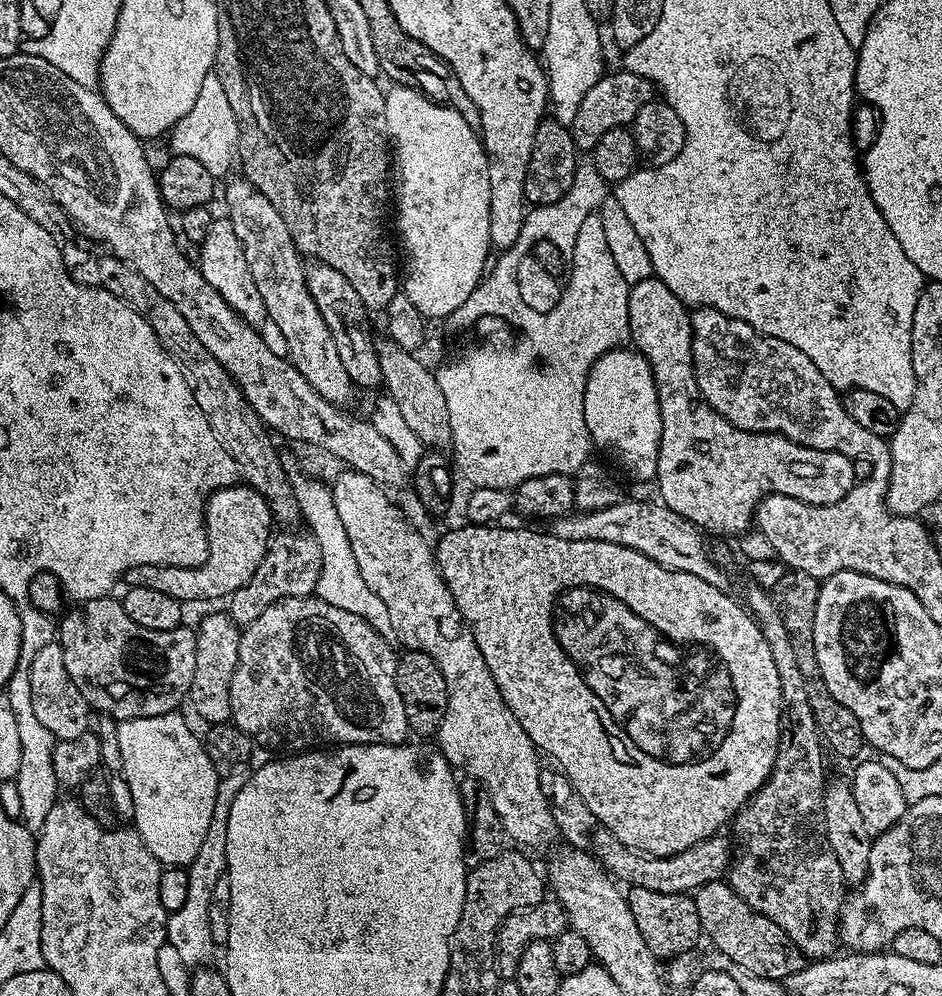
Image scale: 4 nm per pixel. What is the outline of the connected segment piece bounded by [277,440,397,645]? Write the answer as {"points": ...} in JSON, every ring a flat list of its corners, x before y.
{"points":[[301,440,283,441,278,447,279,461,282,468,286,470,288,481,294,490,295,500,298,502,301,519,307,523,309,533,318,542,323,556,323,566,317,584,316,595,320,600,329,602,350,614,356,614,362,618,372,629,374,629,383,640,390,645,395,645,397,635,390,623,390,614,387,607,383,605,382,598,375,594,370,586,363,581,359,573,358,564,354,559,354,552,350,547,350,540,346,530,343,529,342,518,339,517,338,508,334,505,331,487,304,472,300,458,306,458,304,446]]}

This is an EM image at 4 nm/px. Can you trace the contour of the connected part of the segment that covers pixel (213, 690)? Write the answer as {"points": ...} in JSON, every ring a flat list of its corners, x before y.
{"points":[[227,611,210,614,195,629,196,653,194,654,194,678,190,678,187,703,205,720,205,725,227,724,231,721,230,682,238,662,238,646,241,629,228,616]]}

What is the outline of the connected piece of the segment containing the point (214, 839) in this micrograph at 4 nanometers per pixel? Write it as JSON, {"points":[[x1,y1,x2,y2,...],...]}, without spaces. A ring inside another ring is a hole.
{"points":[[233,770,221,775,218,794,214,798,214,818,210,818,210,826,206,830,206,839,202,841,202,847,198,849,198,854,194,854,192,863,187,865,190,886,186,893,186,902,178,910,168,913,168,938,166,943,174,946,178,958,184,963,185,968,195,970,209,963,214,945,210,938,210,918,207,912,210,910,210,897,214,891,214,885,218,883,218,878,226,875,228,867,226,866,226,818,230,818,230,806,234,806,234,798,238,798,238,790,247,782,249,773,244,770]]}

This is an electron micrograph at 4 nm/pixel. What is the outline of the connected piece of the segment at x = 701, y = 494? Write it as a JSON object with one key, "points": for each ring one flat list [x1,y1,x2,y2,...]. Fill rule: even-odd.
{"points":[[656,275,631,285,628,290,628,334,635,351,648,359,658,390,662,414,662,438,658,450,658,470,655,487,660,487,659,499,674,514,682,514,705,533,716,536,736,536,749,531,756,507,765,494,777,492,798,498,803,504,833,504,843,498,857,483,852,461,842,454,810,450,795,444,776,432,747,432,734,426,704,400,698,390,692,361,692,312,689,305,675,296]]}

